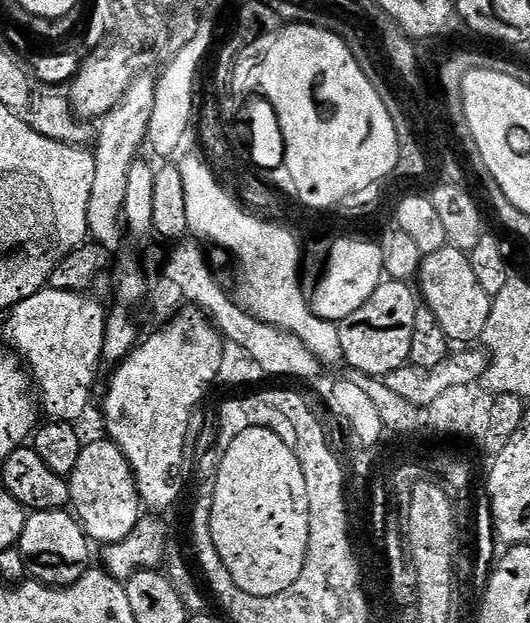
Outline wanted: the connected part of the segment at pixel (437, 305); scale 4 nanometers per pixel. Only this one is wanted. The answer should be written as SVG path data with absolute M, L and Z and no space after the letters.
M447 246L436 253L425 255L420 263L419 280L419 295L426 307L433 312L437 326L449 341L476 342L481 339L488 314L491 312L492 298L478 282L471 259L463 251Z

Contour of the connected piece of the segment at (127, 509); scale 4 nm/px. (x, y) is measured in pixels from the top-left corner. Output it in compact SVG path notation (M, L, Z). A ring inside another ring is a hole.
M103 439L81 447L78 462L68 476L70 504L91 541L114 546L127 538L140 521L142 501L132 485L127 463L122 462L119 448L111 439Z

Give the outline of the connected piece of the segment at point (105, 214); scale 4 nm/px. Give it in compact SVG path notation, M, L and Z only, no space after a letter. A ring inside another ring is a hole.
M145 72L137 75L130 84L125 96L118 105L111 109L110 114L105 118L101 128L99 126L94 147L92 150L95 158L94 184L91 186L90 204L87 206L87 226L91 239L103 251L104 249L114 252L122 244L123 231L119 230L116 224L119 215L123 213L126 198L126 184L128 183L128 172L131 164L139 157L140 146L144 146L150 116L154 109L154 98L156 88L155 75ZM110 116L116 118L112 118ZM124 118L132 118L132 126L125 126Z

